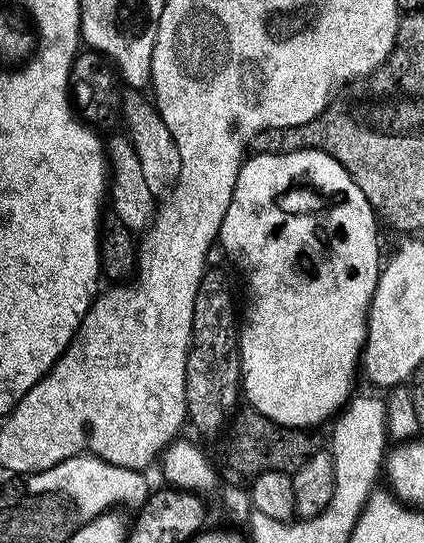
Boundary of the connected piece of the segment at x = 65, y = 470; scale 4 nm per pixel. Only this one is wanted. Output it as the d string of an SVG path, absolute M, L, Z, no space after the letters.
M86 451L71 459L63 459L63 463L55 463L55 467L32 474L28 478L27 489L33 495L60 493L61 496L69 498L78 514L100 515L121 507L117 505L140 506L151 492L151 486L145 476L140 469L119 467Z

